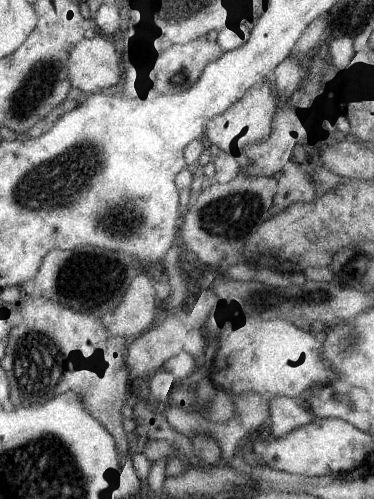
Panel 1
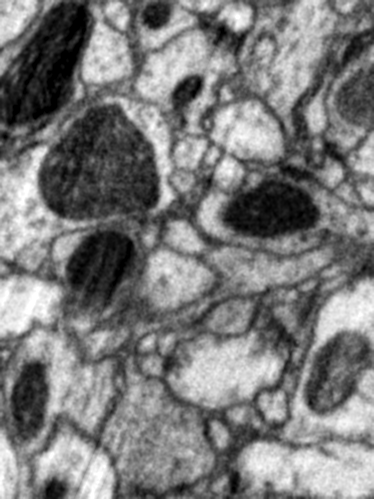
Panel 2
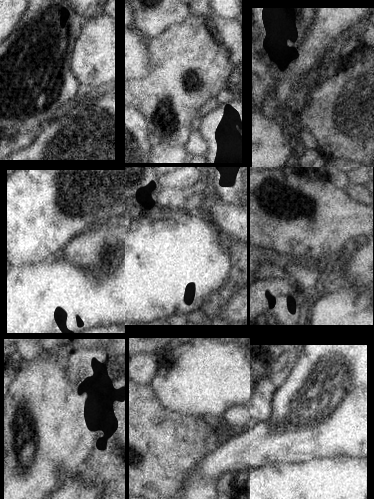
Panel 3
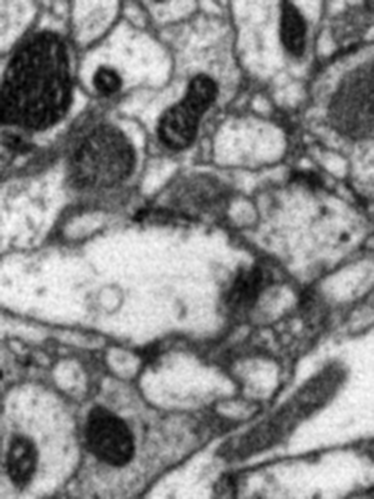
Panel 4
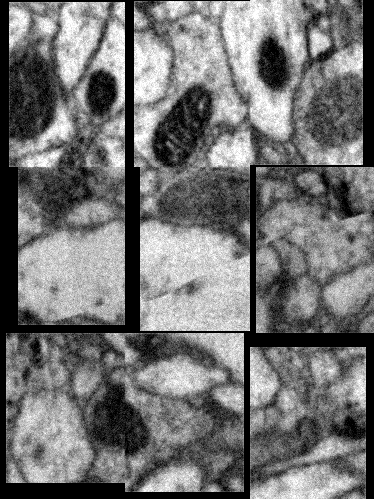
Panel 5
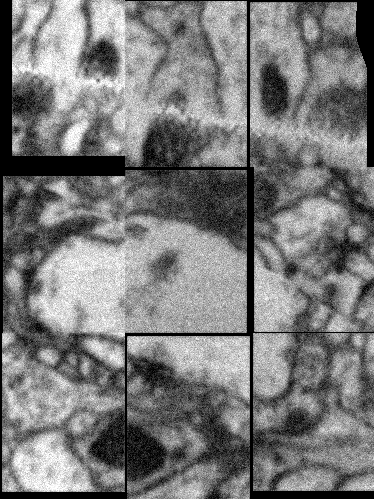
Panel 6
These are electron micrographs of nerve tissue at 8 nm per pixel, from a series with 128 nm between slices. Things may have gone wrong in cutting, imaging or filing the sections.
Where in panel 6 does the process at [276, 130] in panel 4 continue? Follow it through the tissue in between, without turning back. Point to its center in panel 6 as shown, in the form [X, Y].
[240, 154]

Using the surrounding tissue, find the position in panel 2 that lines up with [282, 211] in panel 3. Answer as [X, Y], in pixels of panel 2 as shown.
[283, 219]

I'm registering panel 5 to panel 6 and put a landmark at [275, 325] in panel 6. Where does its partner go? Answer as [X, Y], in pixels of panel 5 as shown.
[269, 316]

